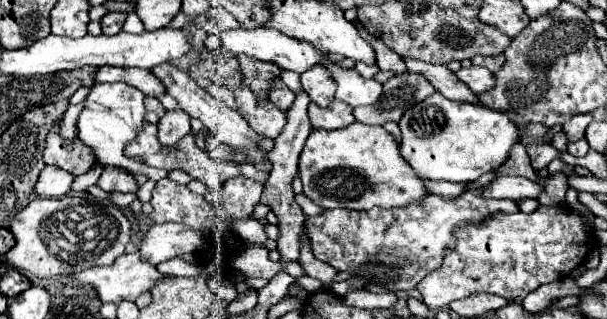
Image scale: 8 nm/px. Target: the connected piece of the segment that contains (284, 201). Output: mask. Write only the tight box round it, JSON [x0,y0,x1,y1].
[262,93,312,261]

